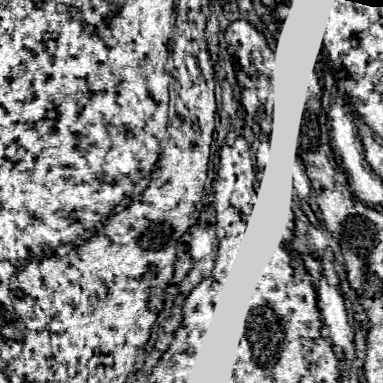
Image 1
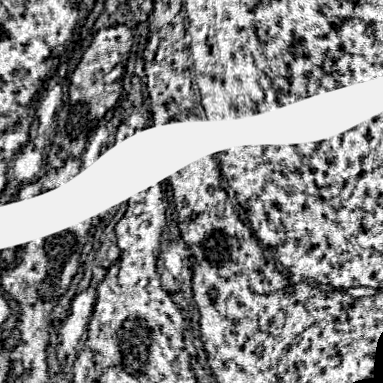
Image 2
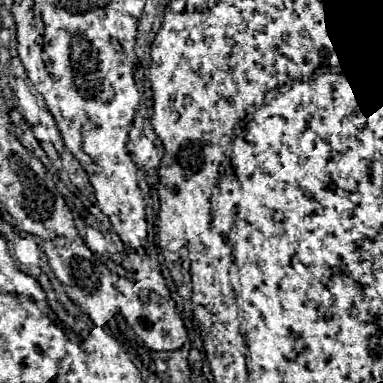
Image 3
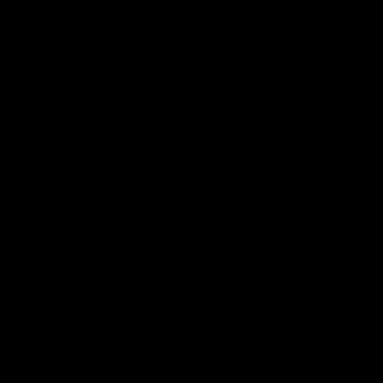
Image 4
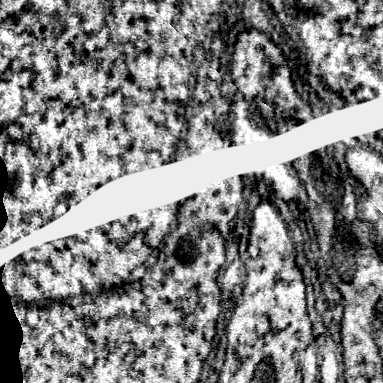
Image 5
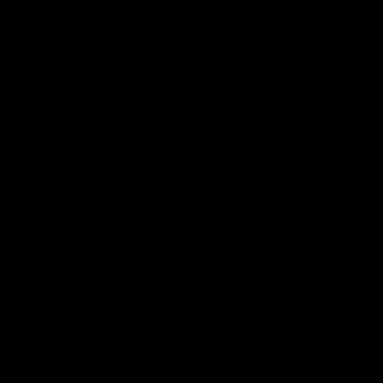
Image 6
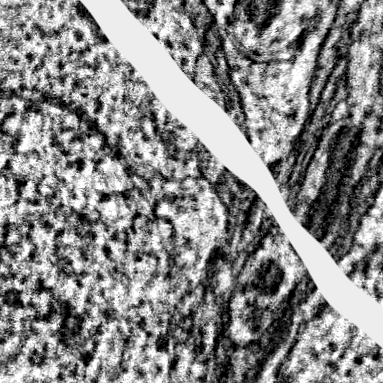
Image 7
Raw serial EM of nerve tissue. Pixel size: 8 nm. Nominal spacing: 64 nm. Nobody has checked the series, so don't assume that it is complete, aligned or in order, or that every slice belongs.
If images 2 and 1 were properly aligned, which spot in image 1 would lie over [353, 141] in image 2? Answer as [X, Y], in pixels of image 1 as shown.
[11, 108]

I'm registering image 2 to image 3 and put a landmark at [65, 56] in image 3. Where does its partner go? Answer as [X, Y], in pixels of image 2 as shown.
[119, 366]

